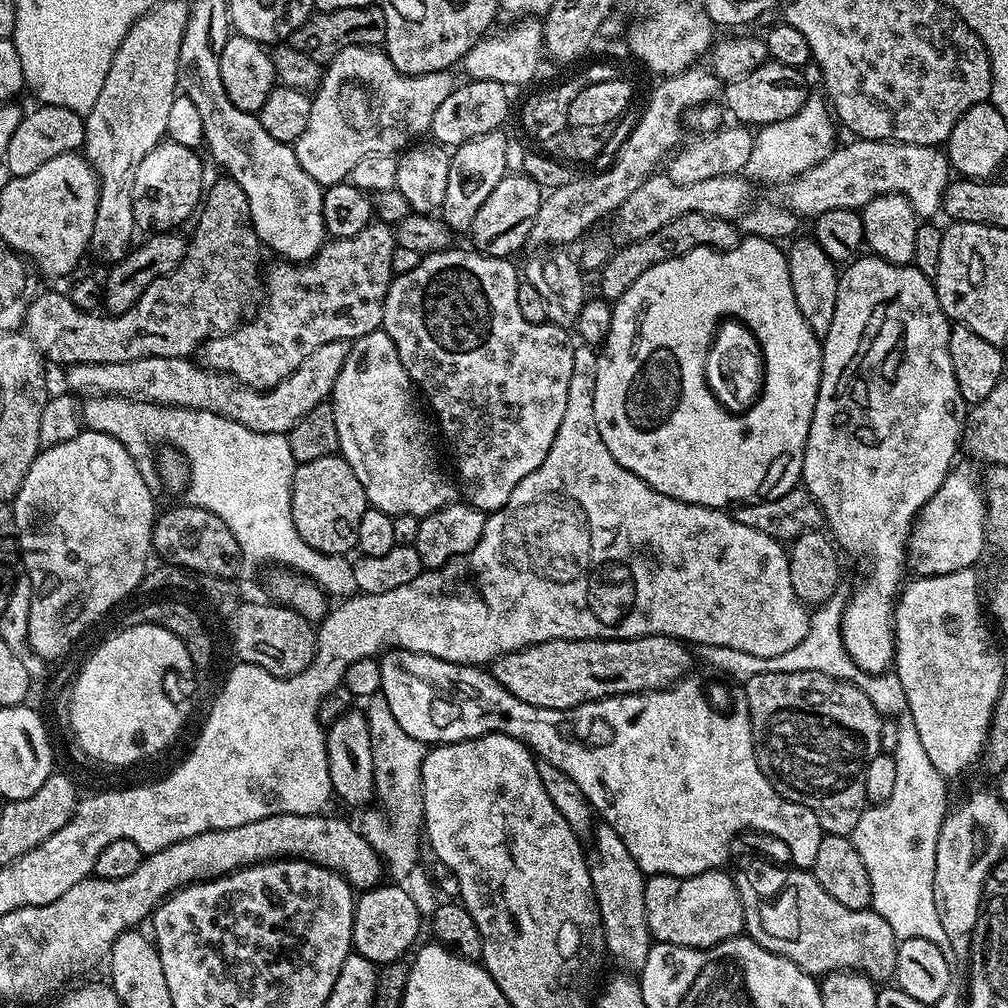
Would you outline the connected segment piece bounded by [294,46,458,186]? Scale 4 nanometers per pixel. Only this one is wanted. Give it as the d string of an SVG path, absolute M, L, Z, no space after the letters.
M350 46L327 61L320 87L311 97L312 113L305 132L294 143L301 166L310 164L316 152L314 182L321 186L343 184L350 170L366 154L396 156L405 151L407 140L429 131L438 106L458 87L451 71L425 76L404 76L379 47Z

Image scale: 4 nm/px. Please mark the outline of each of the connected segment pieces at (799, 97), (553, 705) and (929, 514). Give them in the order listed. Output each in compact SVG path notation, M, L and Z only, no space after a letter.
M769 62L746 74L746 78L727 81L722 92L727 115L744 126L763 126L798 114L810 91L809 85L804 85L804 74L799 68Z
M658 635L633 640L547 640L499 656L490 671L514 698L535 708L566 710L611 696L670 688L686 664L694 664L693 649L683 640Z
M957 463L953 467L942 486L938 486L934 498L926 502L912 522L906 564L911 571L913 568L916 576L954 574L954 570L966 570L979 565L980 555L986 551L984 523L987 520L987 506L980 481L982 472L975 463L967 463Z

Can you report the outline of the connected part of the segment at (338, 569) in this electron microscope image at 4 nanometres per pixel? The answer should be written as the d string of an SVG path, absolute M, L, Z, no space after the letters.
M292 509L288 511L288 516L252 516L252 520L227 520L226 526L239 544L240 576L243 579L252 577L265 563L272 563L272 566L285 567L305 576L319 585L329 597L336 596L335 599L341 600L358 594L351 559L345 555L324 555L307 545L294 526Z

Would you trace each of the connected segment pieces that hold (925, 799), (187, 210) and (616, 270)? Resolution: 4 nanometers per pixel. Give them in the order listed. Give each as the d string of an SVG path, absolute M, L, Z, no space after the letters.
M843 587L836 588L832 597L825 604L819 605L811 613L808 621L808 633L794 650L786 650L786 654L774 654L774 658L758 658L754 654L742 654L742 650L730 650L730 646L710 646L709 644L695 645L694 652L708 664L716 668L741 668L744 674L753 672L821 672L835 680L851 680L858 685L874 702L874 706L880 711L881 717L898 718L900 733L898 734L898 746L890 753L894 758L894 766L898 775L894 781L894 791L890 798L886 798L884 804L872 804L865 807L859 813L860 817L850 828L850 839L854 850L858 850L858 858L862 858L862 866L866 866L866 874L870 874L870 886L872 887L871 909L880 917L885 918L890 928L894 930L897 939L922 938L934 942L942 951L951 949L951 941L939 921L937 906L934 903L934 866L936 865L936 851L938 850L938 834L940 833L940 800L948 796L946 778L934 770L934 762L926 755L926 749L922 747L922 738L918 738L918 730L914 726L912 716L908 712L906 702L906 690L902 690L902 682L895 674L869 674L860 671L858 665L852 661L846 646L842 642L840 633L840 619L844 616L844 606L850 596Z
M162 142L158 146L154 146L154 150L150 150L150 154L146 154L146 158L142 158L142 162L138 165L138 174L134 174L134 222L139 231L144 231L144 234L155 234L157 232L169 231L173 226L180 226L188 215L197 211L198 205L201 203L202 197L205 195L206 189L203 186L203 170L206 167L205 161L200 161L200 152L195 148L188 148L186 145L173 144L171 142Z
M682 214L682 218L674 218L674 222L666 222L666 226L662 226L662 230L654 230L654 234L650 234L645 240L625 243L623 245L625 248L617 247L613 251L611 260L603 268L599 269L598 276L601 276L599 295L609 302L614 302L619 296L626 294L626 290L630 290L630 286L634 286L636 279L646 269L654 266L660 260L668 260L672 256L685 256L687 252L692 252L695 248L729 252L734 250L734 246L740 244L741 239L742 232L733 221L714 218L710 214Z

